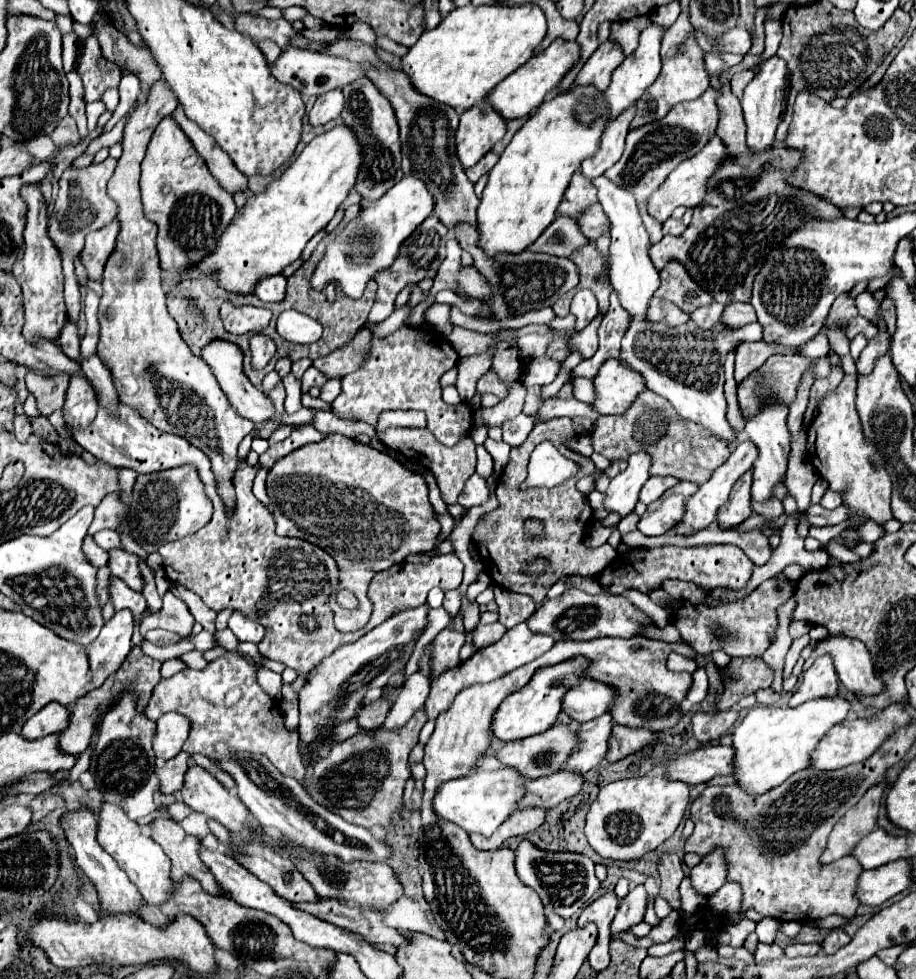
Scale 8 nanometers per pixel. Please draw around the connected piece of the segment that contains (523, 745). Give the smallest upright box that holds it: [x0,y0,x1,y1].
[494,725,576,779]

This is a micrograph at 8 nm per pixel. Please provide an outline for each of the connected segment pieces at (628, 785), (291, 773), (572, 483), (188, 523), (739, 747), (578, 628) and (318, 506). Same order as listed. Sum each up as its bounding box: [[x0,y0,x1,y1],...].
[[586,775,690,861],[144,651,306,783],[474,417,616,603],[128,465,212,553],[732,697,850,795],[528,589,654,641],[266,435,440,631]]

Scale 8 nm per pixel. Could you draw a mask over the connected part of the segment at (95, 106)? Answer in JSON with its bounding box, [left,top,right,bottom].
[86,100,106,127]

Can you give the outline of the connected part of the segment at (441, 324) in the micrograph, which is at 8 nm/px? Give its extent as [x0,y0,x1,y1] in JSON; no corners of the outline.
[425,303,453,337]

